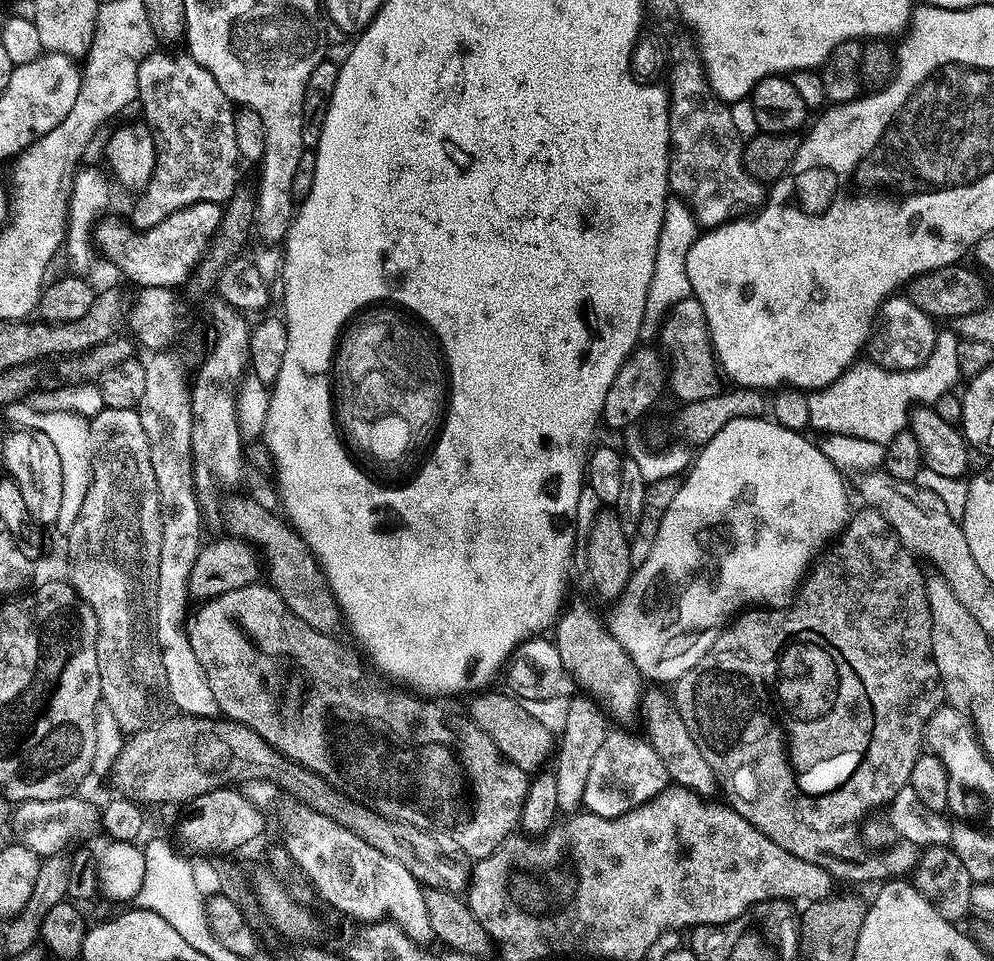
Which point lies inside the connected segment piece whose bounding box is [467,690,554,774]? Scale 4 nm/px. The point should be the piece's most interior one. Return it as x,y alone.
522,740

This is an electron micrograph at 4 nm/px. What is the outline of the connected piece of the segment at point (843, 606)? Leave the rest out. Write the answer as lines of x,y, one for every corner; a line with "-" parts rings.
863,510
849,519
844,531
836,537
834,543
811,565
810,571
805,575
793,601
783,610
769,610
763,606
755,610
745,610
735,617
725,628
724,633
714,642
714,646
703,656
696,665
686,674
682,674
680,679
675,681
674,699
678,714
682,714
682,722
690,730
694,742
698,742
698,750
708,753
711,747
717,745
718,740
724,740
726,734
732,732
732,722
736,720
736,712
740,704
746,704
756,700
756,696
766,696
773,702
784,700
796,700
801,713
806,713
812,708
816,708
816,702
826,702
826,708
830,708
834,713
840,711
845,715
839,723
844,730
849,730
852,726
870,726
876,738
884,738
880,744
880,754
884,754
882,762
882,774
890,774
890,786
899,786
903,789
909,783
911,771
914,764
921,756
922,749
926,744
926,729
928,720
942,707
942,700
938,693
941,691
938,668
934,664
928,647
928,625
931,624
930,610
927,606
927,594
924,590
925,575
920,574
920,568
916,565
917,557
911,548
907,548
899,540
898,534
891,528
890,522
883,517
878,510

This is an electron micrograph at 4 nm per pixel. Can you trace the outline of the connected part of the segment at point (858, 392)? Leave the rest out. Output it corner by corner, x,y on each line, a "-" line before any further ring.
941,329
936,335
934,350
931,351
926,364
912,371
888,371
883,368
883,365
870,360
857,361
827,388
815,391
808,396
809,427
816,428
825,435
846,434
847,437
864,438
866,441
887,445
897,434
905,431
915,406
930,406
938,403
936,401
955,384
956,380
959,381
961,377
957,354
959,341
960,338
955,331

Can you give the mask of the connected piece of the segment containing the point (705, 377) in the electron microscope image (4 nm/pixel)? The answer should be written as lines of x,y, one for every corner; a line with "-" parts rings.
694,298
683,300
682,306
675,305
669,309
660,326
660,348
664,351
662,360
666,365
667,391
672,391
685,405
717,393
716,368
710,357
707,328
700,303

